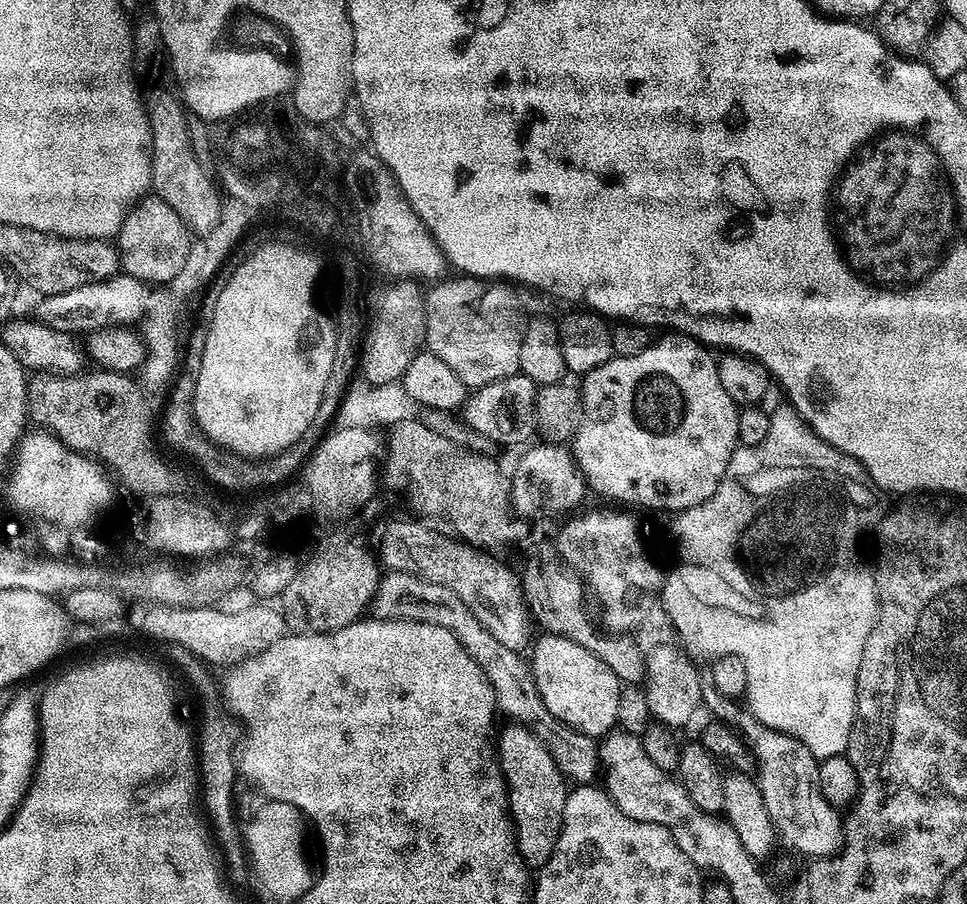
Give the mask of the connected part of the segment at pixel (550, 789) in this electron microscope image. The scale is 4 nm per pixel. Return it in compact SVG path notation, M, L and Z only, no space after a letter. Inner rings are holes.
M515 722L507 726L509 728L501 732L499 729L498 732L498 759L504 784L508 788L508 811L520 857L530 870L539 870L546 862L550 862L554 854L570 788L554 758L550 758L546 746L542 746L534 734Z

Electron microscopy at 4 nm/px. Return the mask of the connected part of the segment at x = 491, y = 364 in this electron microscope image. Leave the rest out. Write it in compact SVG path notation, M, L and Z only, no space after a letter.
M463 274L455 278L457 280L441 279L426 292L423 309L427 351L442 358L470 390L517 375L520 371L518 350L526 323L526 315L516 297L517 289L488 278Z

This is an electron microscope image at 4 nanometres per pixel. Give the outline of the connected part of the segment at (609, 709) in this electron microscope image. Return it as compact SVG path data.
M551 634L541 637L540 641L536 640L531 645L530 667L546 710L550 710L550 714L554 714L554 718L567 728L584 736L608 736L617 727L618 694L622 687L614 670L606 667L593 652L586 650L586 646L570 642L570 638Z

